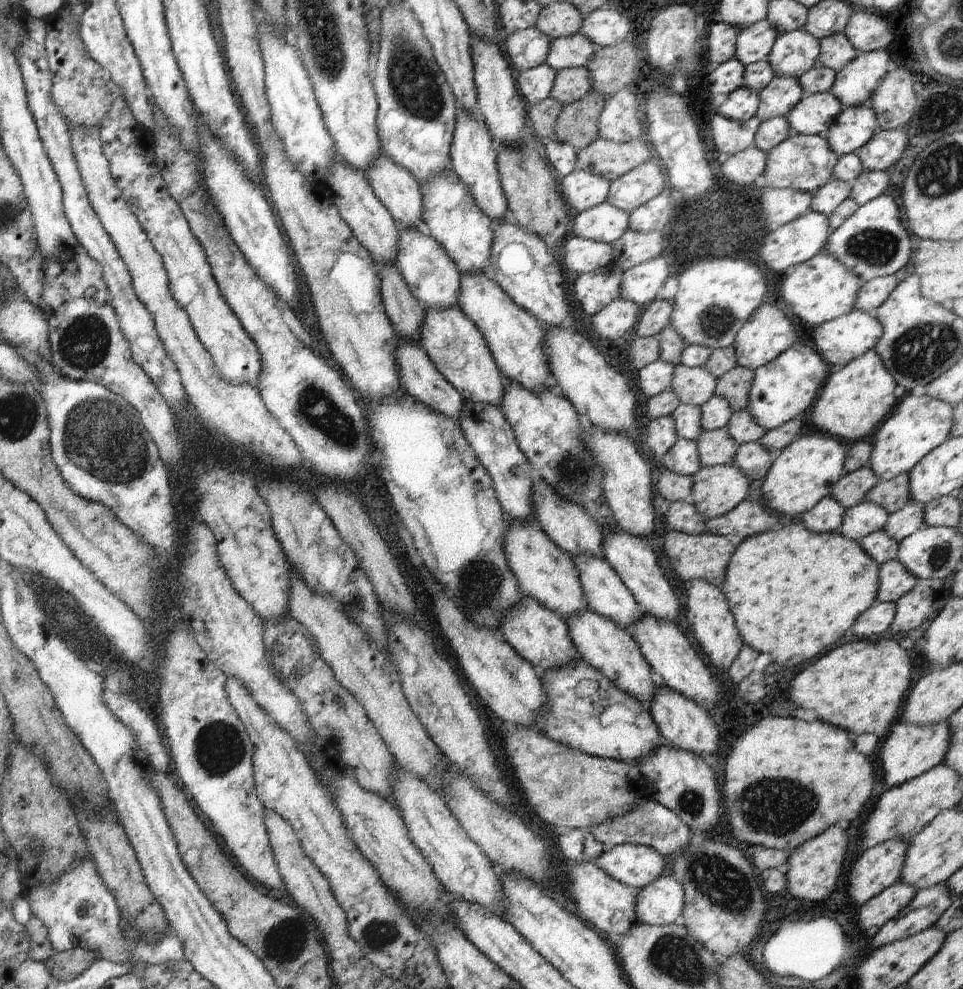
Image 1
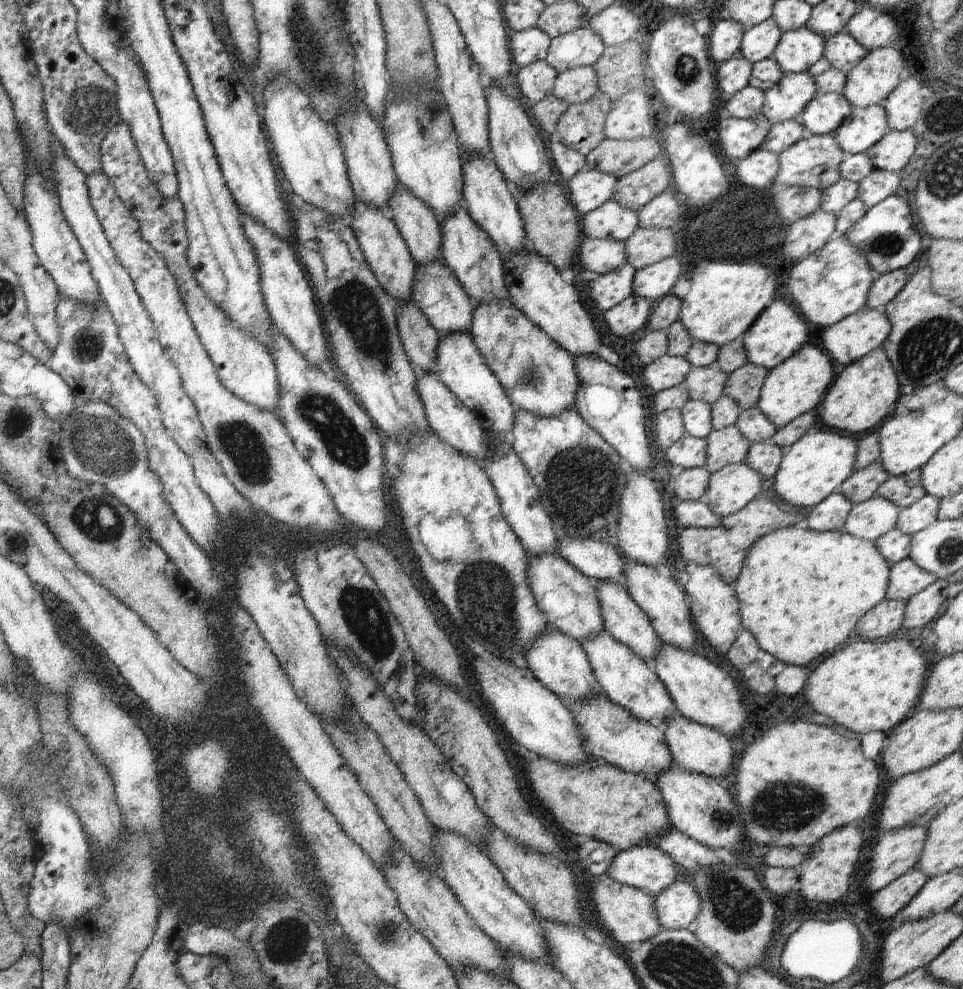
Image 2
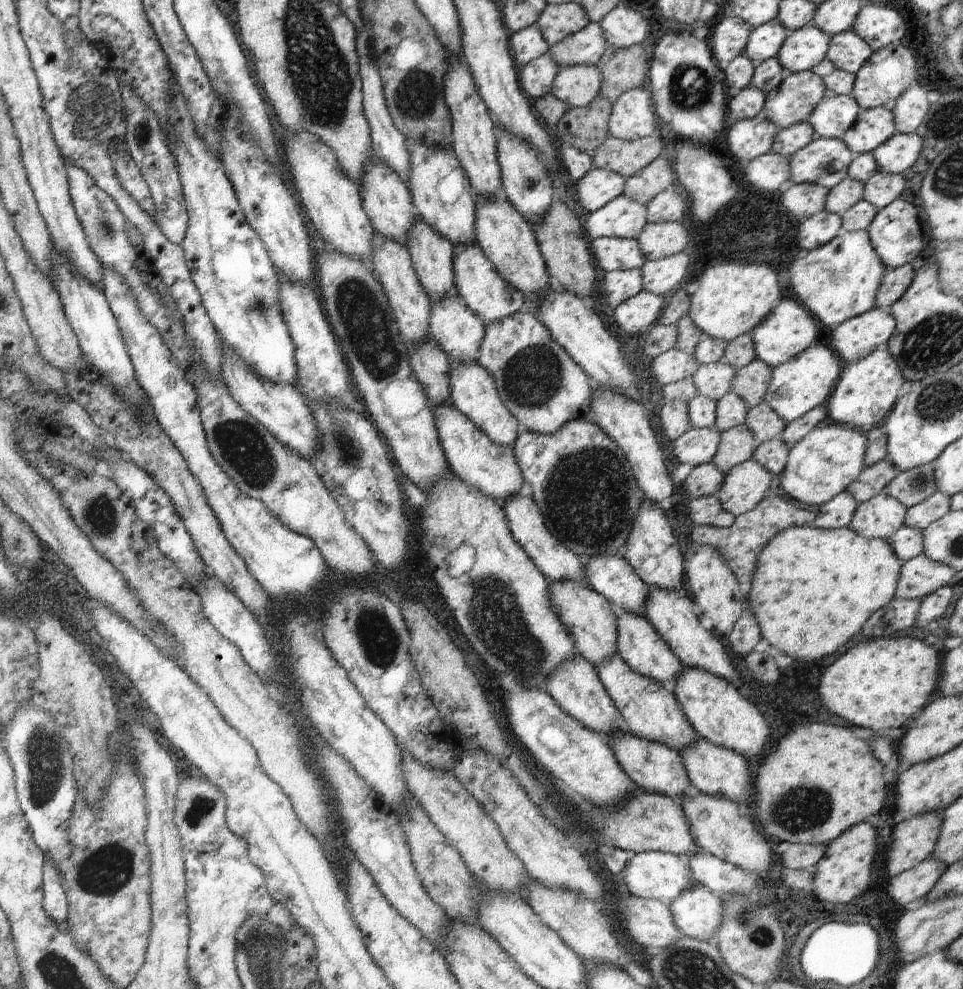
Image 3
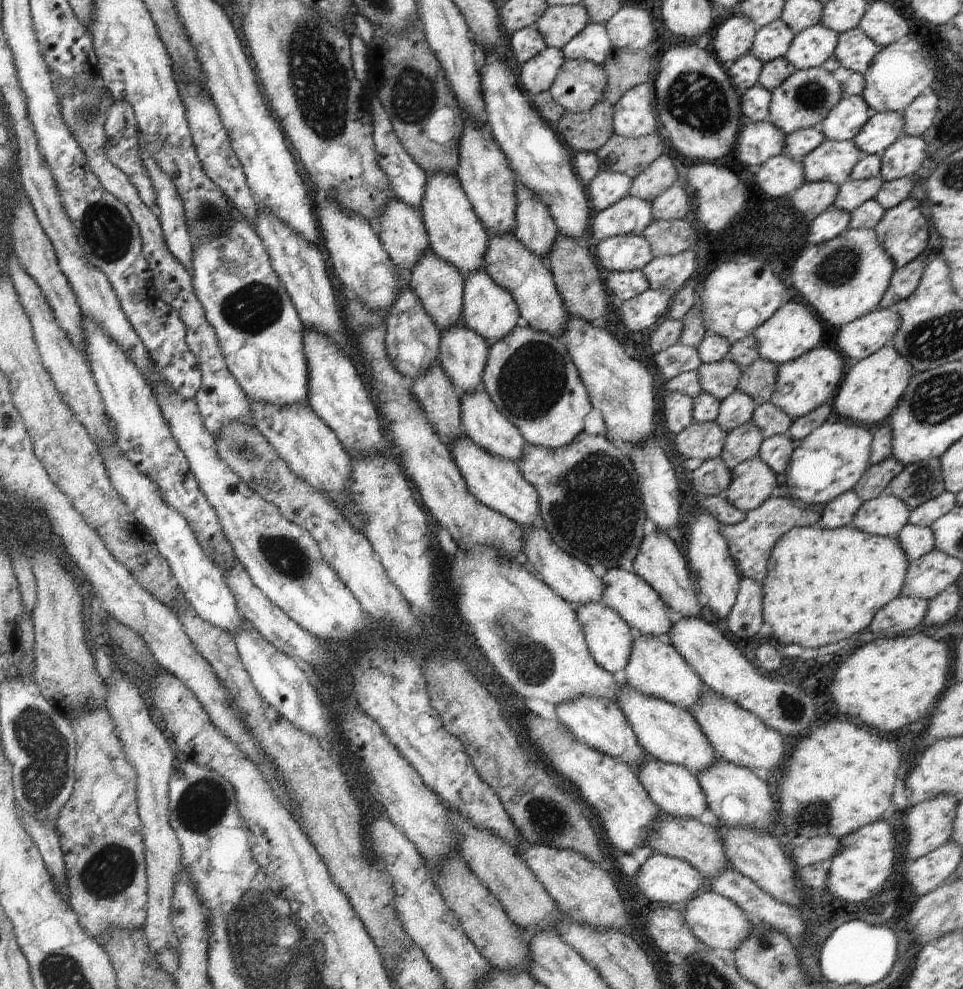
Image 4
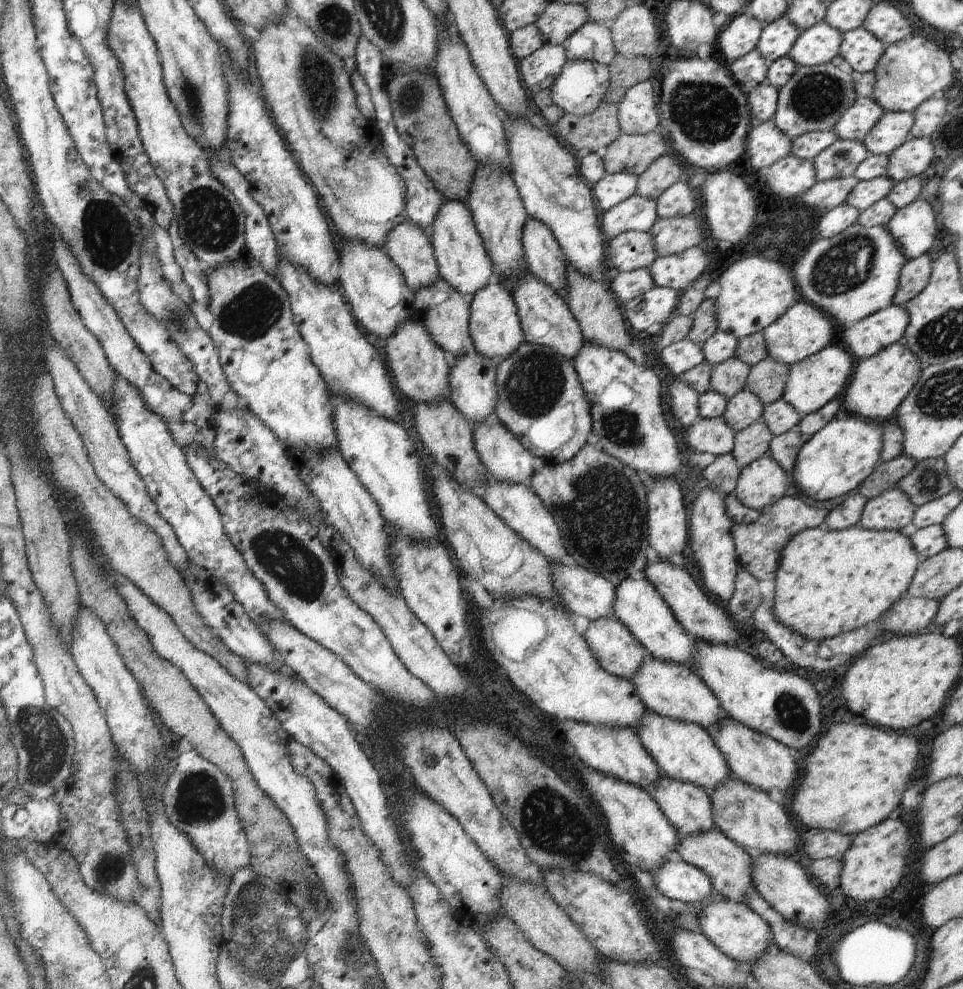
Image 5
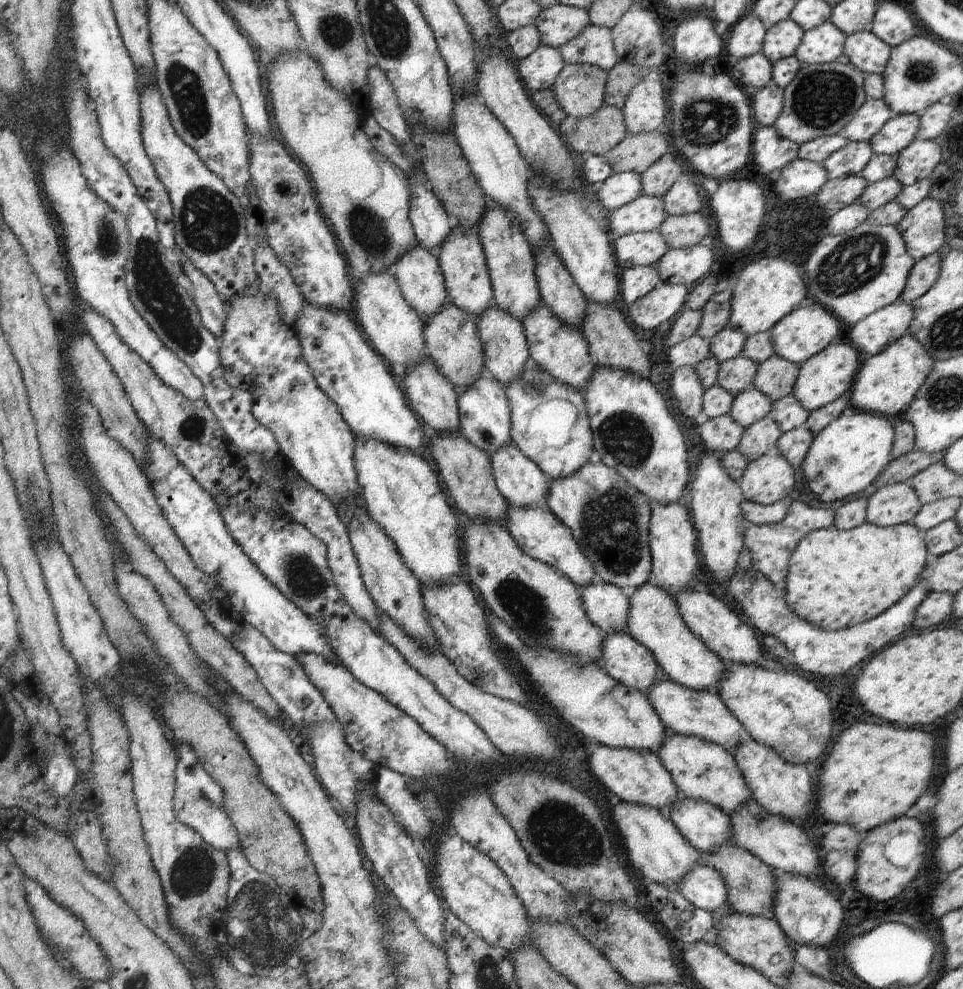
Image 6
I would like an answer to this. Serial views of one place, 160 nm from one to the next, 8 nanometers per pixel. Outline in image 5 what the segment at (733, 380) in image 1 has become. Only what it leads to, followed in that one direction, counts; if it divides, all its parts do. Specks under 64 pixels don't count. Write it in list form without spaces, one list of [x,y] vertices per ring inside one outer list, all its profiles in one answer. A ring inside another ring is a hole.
[[[768,356],[762,362],[751,366],[746,390],[755,394],[764,406],[772,404],[782,399],[788,375],[789,366]]]

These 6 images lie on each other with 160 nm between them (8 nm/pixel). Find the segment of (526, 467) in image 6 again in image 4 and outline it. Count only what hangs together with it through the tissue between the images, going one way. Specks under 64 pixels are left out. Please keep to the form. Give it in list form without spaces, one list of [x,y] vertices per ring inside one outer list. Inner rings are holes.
[[[482,390],[478,392],[463,392],[460,394],[462,408],[462,425],[465,429],[465,436],[470,438],[476,446],[486,450],[488,454],[496,458],[504,458],[516,464],[524,456],[526,443],[520,432],[512,425],[504,414],[496,408],[496,404],[490,400],[490,396]]]

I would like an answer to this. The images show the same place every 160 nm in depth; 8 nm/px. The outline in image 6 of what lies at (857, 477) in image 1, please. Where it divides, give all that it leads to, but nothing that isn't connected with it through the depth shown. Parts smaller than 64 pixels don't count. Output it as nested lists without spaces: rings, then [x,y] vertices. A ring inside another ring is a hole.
[[[915,449],[896,460],[892,459],[892,462],[882,470],[882,473],[876,478],[873,485],[876,489],[880,489],[895,483],[905,483],[906,480],[919,474],[928,466],[942,461],[944,455],[944,451],[937,454],[928,454],[928,452]]]

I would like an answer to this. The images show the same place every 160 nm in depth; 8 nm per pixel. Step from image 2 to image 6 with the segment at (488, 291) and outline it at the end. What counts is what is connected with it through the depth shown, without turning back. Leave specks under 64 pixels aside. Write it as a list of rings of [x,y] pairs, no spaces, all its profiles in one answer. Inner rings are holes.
[[[495,305],[488,308],[486,312],[482,312],[480,318],[475,320],[475,324],[484,350],[483,367],[492,374],[492,378],[498,384],[503,387],[508,386],[510,380],[514,380],[524,370],[524,364],[531,357],[527,336],[524,335],[524,328],[520,320]]]

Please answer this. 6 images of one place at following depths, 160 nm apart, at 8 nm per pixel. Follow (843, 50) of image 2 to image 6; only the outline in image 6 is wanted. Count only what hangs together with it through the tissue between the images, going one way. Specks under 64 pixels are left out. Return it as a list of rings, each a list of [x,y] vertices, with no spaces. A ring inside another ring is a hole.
[[[862,31],[847,36],[843,54],[861,72],[883,75],[892,55],[892,47],[871,31]]]

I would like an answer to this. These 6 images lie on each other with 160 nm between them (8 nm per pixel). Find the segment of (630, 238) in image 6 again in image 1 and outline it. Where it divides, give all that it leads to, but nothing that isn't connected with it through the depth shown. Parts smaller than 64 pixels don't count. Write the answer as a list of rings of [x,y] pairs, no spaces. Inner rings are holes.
[[[570,234],[560,245],[564,252],[564,266],[570,270],[572,275],[589,273],[613,262],[613,248],[608,243],[596,242]]]

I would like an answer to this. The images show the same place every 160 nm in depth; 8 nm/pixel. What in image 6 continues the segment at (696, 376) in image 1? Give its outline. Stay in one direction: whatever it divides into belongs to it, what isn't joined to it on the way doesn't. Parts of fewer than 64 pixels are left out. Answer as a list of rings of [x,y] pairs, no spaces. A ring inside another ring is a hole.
[[[741,356],[720,363],[717,386],[728,390],[735,396],[752,387],[758,364]]]

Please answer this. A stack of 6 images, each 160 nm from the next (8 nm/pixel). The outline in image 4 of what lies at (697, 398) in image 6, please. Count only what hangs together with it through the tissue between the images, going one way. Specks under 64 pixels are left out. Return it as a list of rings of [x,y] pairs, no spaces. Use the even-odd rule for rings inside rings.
[[[671,392],[664,398],[664,420],[672,434],[680,434],[694,422],[694,398]]]

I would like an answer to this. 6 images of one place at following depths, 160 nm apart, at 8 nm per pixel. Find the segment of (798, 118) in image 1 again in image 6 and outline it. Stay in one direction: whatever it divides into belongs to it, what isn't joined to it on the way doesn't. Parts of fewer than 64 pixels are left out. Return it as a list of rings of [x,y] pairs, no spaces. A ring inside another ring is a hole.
[[[867,98],[864,106],[858,110],[839,135],[849,142],[869,142],[882,130],[884,124],[895,116],[894,110],[891,110],[883,99]]]

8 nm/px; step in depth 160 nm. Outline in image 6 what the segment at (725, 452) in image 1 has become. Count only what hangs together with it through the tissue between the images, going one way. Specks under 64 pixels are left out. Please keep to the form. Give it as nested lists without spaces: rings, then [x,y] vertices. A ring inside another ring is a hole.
[[[767,415],[744,430],[744,436],[742,436],[737,450],[749,462],[753,462],[763,455],[779,454],[777,442],[782,434],[776,420]]]

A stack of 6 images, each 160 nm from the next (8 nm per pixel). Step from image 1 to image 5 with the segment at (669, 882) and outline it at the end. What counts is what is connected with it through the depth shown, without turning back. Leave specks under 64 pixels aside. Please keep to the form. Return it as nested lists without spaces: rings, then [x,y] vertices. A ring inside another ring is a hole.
[[[726,899],[718,902],[714,900],[699,911],[698,922],[700,922],[701,934],[736,963],[752,964],[754,960],[760,958],[760,954],[764,954],[768,947],[772,946],[772,930],[769,923],[750,910],[745,903]]]

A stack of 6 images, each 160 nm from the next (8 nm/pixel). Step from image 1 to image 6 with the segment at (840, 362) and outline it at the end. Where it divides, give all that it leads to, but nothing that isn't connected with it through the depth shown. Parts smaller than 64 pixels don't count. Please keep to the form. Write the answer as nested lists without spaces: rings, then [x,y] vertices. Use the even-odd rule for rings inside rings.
[[[898,298],[894,304],[882,308],[851,326],[850,340],[859,353],[880,354],[891,343],[909,333],[914,320],[914,308]]]

